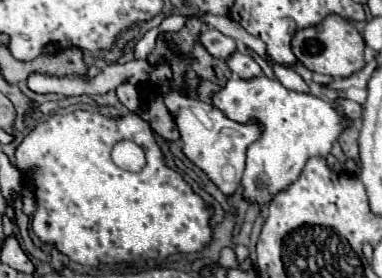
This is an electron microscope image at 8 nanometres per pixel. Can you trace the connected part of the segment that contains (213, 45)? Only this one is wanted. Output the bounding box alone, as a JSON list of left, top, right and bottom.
[199,28,237,60]

